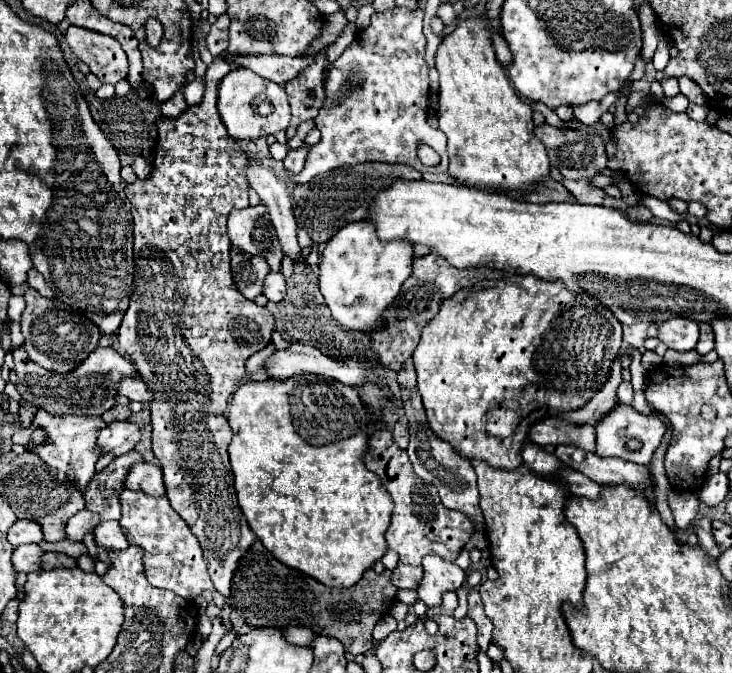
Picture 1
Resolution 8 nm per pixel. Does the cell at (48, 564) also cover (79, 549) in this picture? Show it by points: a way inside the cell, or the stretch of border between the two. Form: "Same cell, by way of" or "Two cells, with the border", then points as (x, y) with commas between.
Two cells, with the border (44, 552), (62, 552), (63, 554), (67, 554), (67, 556), (72, 556), (73, 558), (76, 558), (77, 560)

